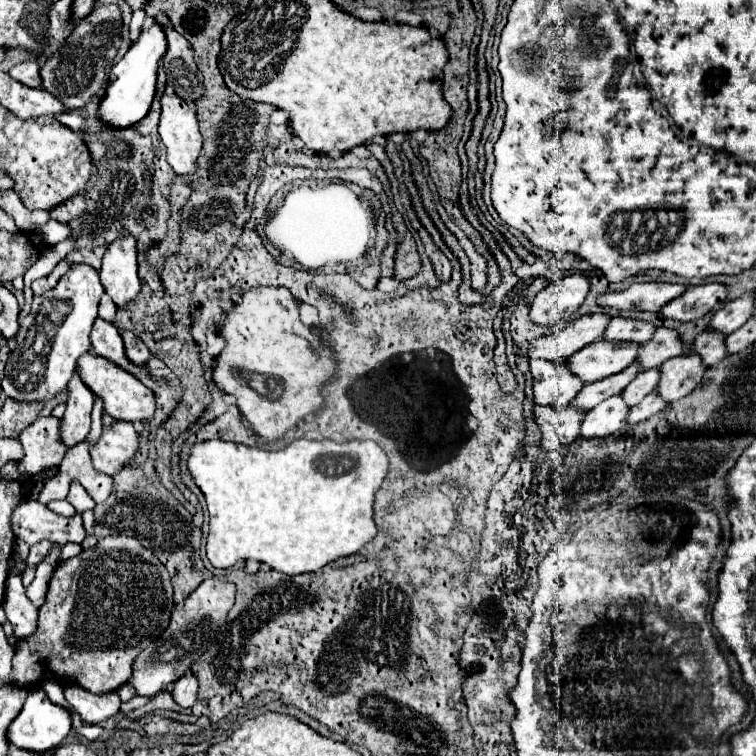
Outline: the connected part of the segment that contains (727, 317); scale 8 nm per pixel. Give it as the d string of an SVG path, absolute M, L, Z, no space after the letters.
M748 292L728 304L724 304L710 320L708 328L710 332L718 332L722 336L732 334L734 330L738 330L750 316L752 316L752 298L754 292Z

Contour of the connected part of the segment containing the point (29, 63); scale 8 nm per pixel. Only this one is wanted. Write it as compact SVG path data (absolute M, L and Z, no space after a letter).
M32 58L32 60L24 60L24 62L16 64L16 66L12 66L12 68L8 70L8 74L10 74L14 80L22 82L24 86L40 88L40 68L38 68L38 64L36 64L34 58Z

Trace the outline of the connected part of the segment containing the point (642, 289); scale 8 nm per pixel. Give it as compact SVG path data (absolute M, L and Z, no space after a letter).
M660 282L632 284L628 290L622 290L622 292L600 294L596 302L602 308L626 310L632 306L636 310L658 312L664 304L668 304L672 298L680 296L684 290L686 290L686 286L682 286L682 284L660 284Z

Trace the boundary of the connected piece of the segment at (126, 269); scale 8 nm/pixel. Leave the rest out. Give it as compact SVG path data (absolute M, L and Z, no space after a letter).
M120 236L102 256L100 280L116 306L126 306L140 292L142 282L138 278L136 256L136 240L132 236Z

